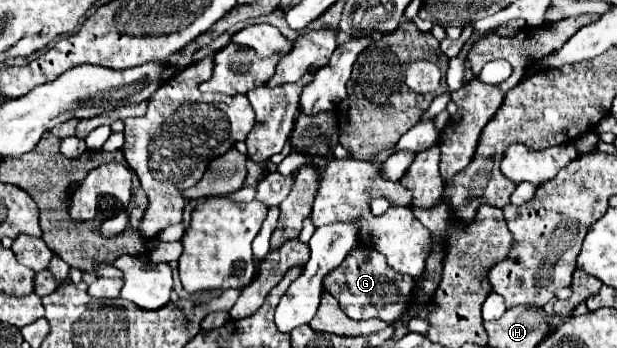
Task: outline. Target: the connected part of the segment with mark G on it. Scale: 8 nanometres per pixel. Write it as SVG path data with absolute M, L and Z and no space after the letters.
M354 245L348 257L334 271L326 273L322 287L338 299L342 311L354 321L380 317L382 321L390 323L402 315L402 309L406 309L406 299L402 295L392 295L392 269L386 265L386 259L370 247Z

